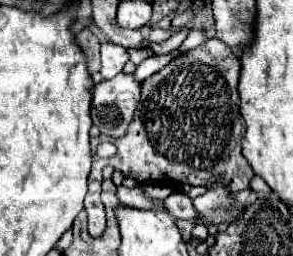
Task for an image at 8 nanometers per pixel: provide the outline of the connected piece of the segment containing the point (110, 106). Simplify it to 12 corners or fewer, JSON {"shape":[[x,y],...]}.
{"shape":[[118,73],[94,87],[92,121],[122,137],[142,83]]}

